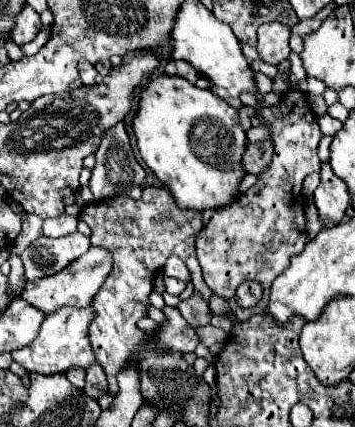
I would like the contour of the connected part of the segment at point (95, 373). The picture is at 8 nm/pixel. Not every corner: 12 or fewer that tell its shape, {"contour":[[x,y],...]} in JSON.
{"contour":[[103,366],[87,368],[85,394],[99,398],[107,392]]}

